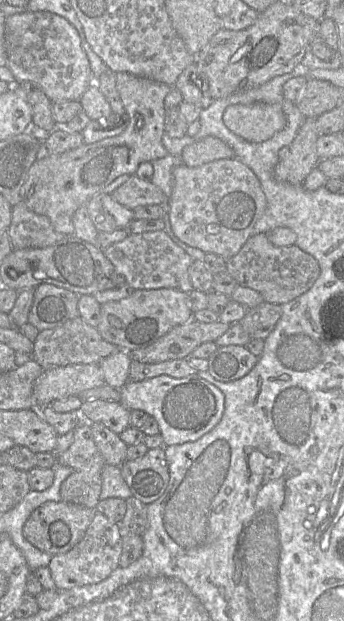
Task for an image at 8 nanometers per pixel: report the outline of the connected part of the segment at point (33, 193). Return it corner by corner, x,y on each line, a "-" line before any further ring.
117,72
116,88
121,96
125,115
128,118
127,128
117,136
105,138
91,144
83,144
76,149
58,155
43,153
32,164
27,180
23,185
23,201
26,206
36,214
48,217
55,230
65,236
74,235
73,215
81,205
101,193
117,177
125,174
134,175
141,163
153,162
169,154
162,144
162,137
165,132
165,98
172,87
130,73

